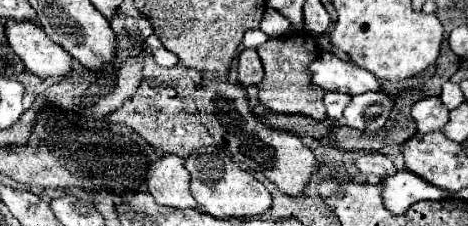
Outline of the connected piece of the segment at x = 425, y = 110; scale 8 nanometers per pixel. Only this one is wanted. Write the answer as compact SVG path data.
M427 97L427 99L417 101L413 105L411 115L417 123L419 133L439 131L449 121L449 109L441 103L439 97Z

